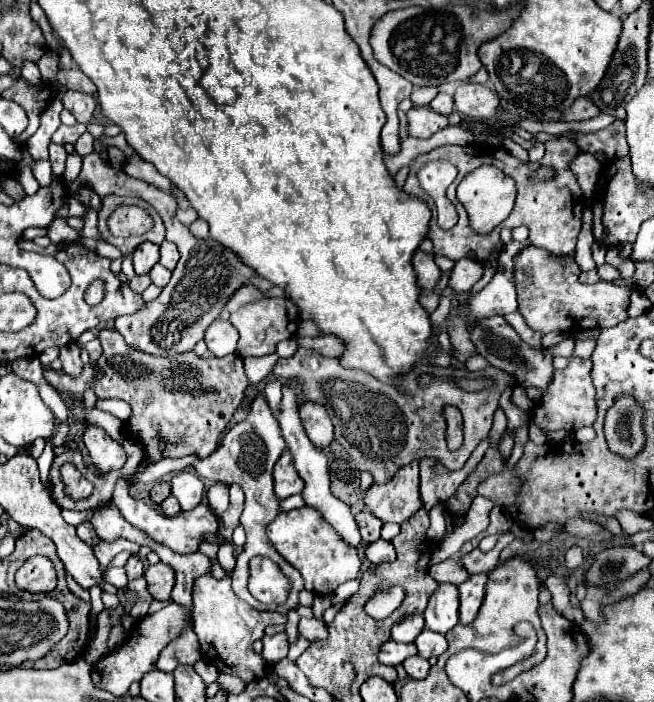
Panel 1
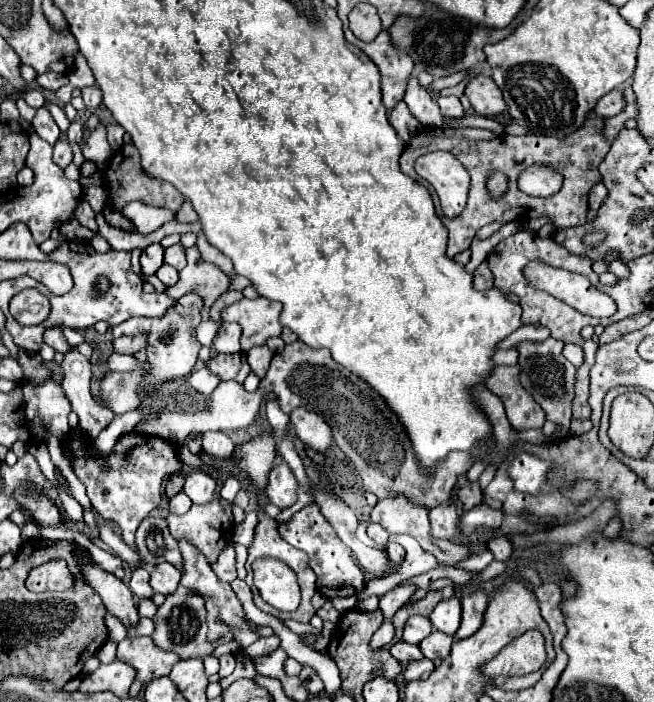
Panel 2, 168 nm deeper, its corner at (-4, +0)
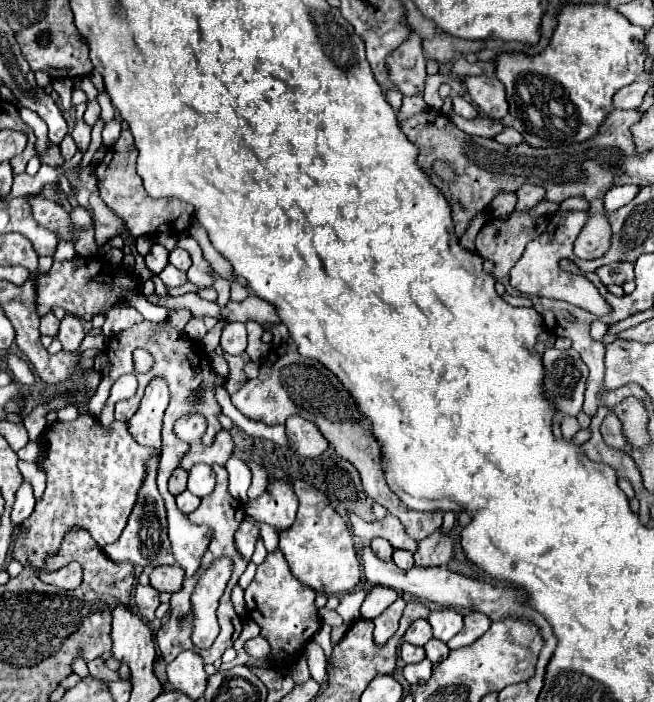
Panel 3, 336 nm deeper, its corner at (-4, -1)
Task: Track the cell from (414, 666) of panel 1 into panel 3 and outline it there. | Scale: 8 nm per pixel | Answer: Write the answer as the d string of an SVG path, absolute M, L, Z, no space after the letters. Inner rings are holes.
M422 660L418 664L408 664L404 666L404 678L408 680L408 684L424 684L432 674L432 662L430 660Z

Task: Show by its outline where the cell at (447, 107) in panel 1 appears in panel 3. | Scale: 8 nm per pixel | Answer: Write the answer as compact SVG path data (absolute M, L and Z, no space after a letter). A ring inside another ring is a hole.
M454 96L454 98L452 98L452 108L454 108L454 112L456 112L458 116L462 116L462 118L476 118L476 116L478 116L478 110L476 110L468 100L464 100L464 98L460 98L460 96Z

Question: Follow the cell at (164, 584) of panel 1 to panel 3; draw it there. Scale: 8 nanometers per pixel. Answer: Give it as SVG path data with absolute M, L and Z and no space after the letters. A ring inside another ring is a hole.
M158 566L150 572L150 586L156 588L158 592L178 592L178 588L182 588L182 580L184 580L184 572L182 568L174 566Z

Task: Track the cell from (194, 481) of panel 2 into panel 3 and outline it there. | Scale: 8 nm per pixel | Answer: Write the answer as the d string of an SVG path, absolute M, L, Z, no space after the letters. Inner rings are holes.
M194 464L188 472L188 490L200 498L212 492L214 488L214 472L208 464Z

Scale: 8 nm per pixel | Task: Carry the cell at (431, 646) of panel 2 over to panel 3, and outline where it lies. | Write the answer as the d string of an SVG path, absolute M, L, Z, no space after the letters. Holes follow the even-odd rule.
M436 638L428 640L428 642L424 644L424 650L426 650L426 658L428 658L432 664L442 662L442 660L448 656L448 652L450 652L450 648L448 648L442 640L436 640Z

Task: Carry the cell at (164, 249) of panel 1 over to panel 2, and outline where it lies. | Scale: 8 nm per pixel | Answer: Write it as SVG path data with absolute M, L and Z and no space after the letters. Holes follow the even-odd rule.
M178 243L178 245L172 245L166 249L166 255L164 255L164 261L168 265L172 265L174 269L182 271L186 267L186 249Z

